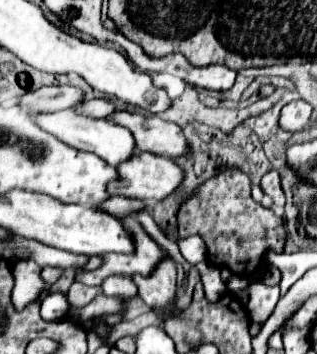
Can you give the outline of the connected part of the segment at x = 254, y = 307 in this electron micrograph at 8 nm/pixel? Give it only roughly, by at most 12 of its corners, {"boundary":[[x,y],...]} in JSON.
{"boundary":[[251,281],[249,315],[265,323],[279,299],[279,285]]}

